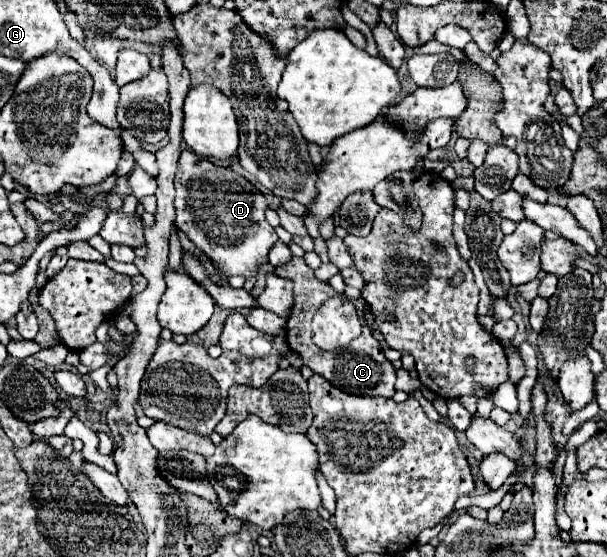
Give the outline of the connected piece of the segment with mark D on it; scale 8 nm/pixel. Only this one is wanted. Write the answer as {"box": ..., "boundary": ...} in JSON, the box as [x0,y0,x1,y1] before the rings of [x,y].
{"box":[176,150,278,280],"boundary":[[[182,150],[176,186],[176,226],[214,262],[224,278],[242,276],[246,280],[256,278],[262,264],[268,262],[270,248],[278,242],[276,230],[266,222],[268,202],[260,190],[250,182],[222,166],[212,164],[196,156],[190,150]]]}

